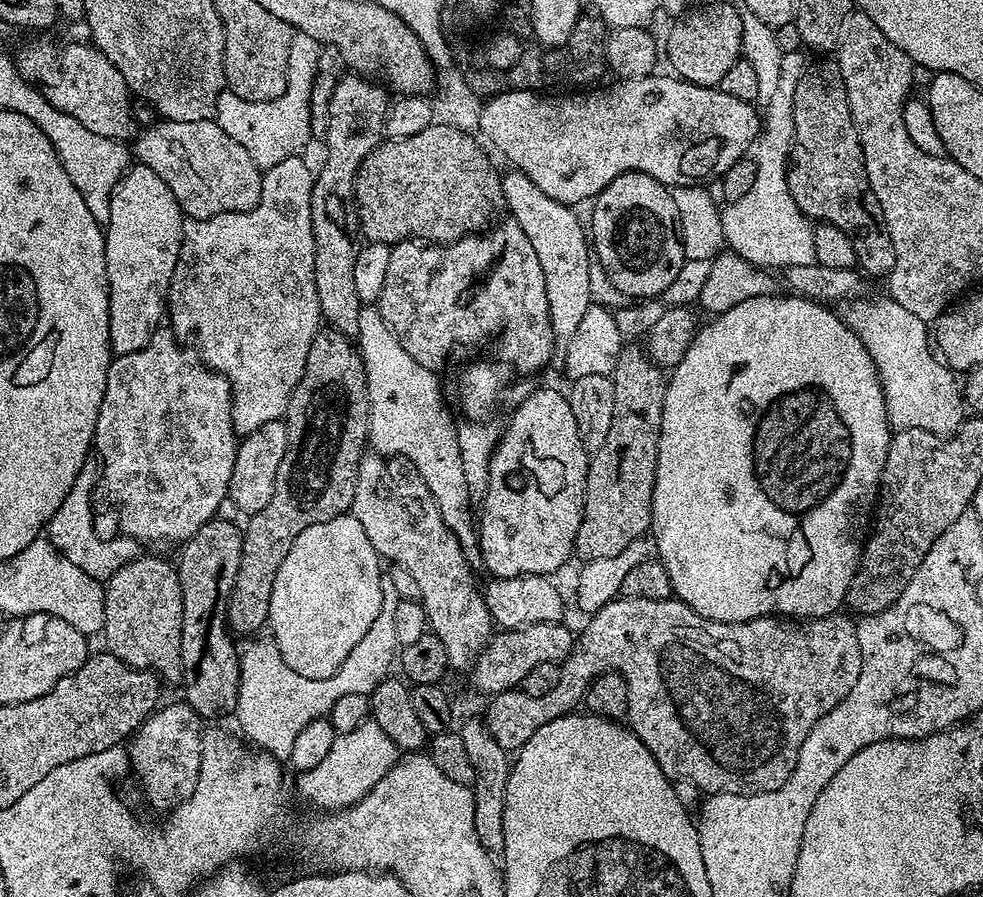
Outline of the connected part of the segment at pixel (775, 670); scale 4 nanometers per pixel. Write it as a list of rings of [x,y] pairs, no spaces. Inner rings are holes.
[[[617,598],[615,600],[611,600],[608,604],[603,604],[601,608],[597,608],[595,612],[591,613],[587,617],[588,625],[585,626],[584,632],[582,632],[580,635],[577,635],[575,637],[574,643],[568,653],[567,656],[564,657],[562,663],[559,665],[560,670],[560,677],[558,678],[558,682],[554,686],[554,690],[550,690],[550,694],[538,694],[537,696],[531,696],[530,694],[526,694],[525,692],[521,692],[519,690],[509,690],[506,692],[497,692],[495,695],[491,697],[492,700],[488,704],[488,713],[485,714],[485,716],[482,716],[482,723],[485,728],[487,728],[488,733],[492,736],[494,742],[498,746],[502,746],[506,750],[518,750],[522,745],[528,741],[530,738],[530,734],[534,734],[534,730],[538,730],[538,726],[546,726],[546,722],[554,722],[554,718],[558,718],[559,716],[567,716],[569,713],[573,711],[572,708],[575,706],[576,703],[580,700],[580,688],[581,692],[582,689],[587,685],[589,680],[593,680],[596,676],[599,676],[601,672],[607,672],[609,670],[616,672],[619,676],[622,675],[622,670],[618,670],[618,666],[614,666],[616,662],[620,664],[620,662],[624,662],[624,664],[640,664],[640,668],[628,668],[626,670],[626,674],[628,674],[628,677],[625,678],[625,683],[627,684],[627,698],[628,698],[628,710],[626,713],[626,724],[627,727],[631,728],[632,735],[635,737],[635,739],[641,740],[644,744],[644,747],[646,749],[647,755],[649,757],[653,756],[654,759],[656,759],[656,764],[658,767],[661,768],[662,771],[665,772],[668,776],[673,776],[676,780],[689,780],[690,783],[693,784],[696,788],[701,788],[702,791],[704,791],[704,794],[715,794],[718,792],[721,792],[722,794],[742,794],[743,796],[759,796],[762,792],[769,792],[770,790],[778,790],[778,786],[782,786],[785,784],[788,779],[790,778],[790,774],[794,770],[794,766],[796,765],[796,759],[798,758],[798,750],[802,746],[802,742],[806,742],[806,734],[810,734],[810,730],[814,725],[829,712],[830,710],[834,710],[834,706],[838,706],[840,703],[844,701],[845,698],[848,696],[849,690],[854,686],[854,682],[858,678],[858,670],[860,669],[860,651],[858,650],[858,634],[856,633],[856,624],[853,623],[853,621],[848,621],[846,617],[840,616],[841,614],[833,614],[830,616],[818,616],[815,618],[773,618],[770,616],[759,616],[758,618],[754,618],[753,620],[747,620],[746,622],[734,622],[733,624],[727,624],[726,622],[718,622],[717,620],[708,620],[705,616],[700,616],[694,609],[692,609],[690,606],[686,606],[682,601],[677,600],[675,598],[669,598],[667,600],[651,600],[650,598],[640,598],[639,600],[629,600],[627,598]],[[624,612],[684,612],[682,614],[682,618],[670,618],[670,628],[672,628],[672,636],[668,636],[668,646],[666,646],[666,650],[660,650],[660,642],[656,642],[656,640],[652,640],[652,636],[650,636],[650,640],[646,640],[648,636],[638,636],[638,652],[634,652],[636,656],[632,656],[632,654],[606,654],[606,650],[610,648],[610,642],[618,642],[618,630],[614,632],[614,626],[618,628],[622,628],[622,626],[626,626],[624,622],[616,622],[614,624],[614,616],[626,616]],[[586,644],[592,644],[594,648],[592,648],[592,654],[594,654],[594,658],[598,658],[602,664],[596,664],[598,666],[598,670],[592,666],[592,664],[588,664],[586,666]],[[658,658],[664,658],[666,660],[666,664],[668,666],[664,666],[664,668],[660,668],[658,666]]]

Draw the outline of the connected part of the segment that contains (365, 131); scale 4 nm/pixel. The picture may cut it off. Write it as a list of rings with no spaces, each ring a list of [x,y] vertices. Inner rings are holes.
[[[348,78],[336,90],[336,96],[328,96],[328,116],[324,128],[324,144],[328,153],[324,156],[324,165],[315,173],[311,190],[311,232],[314,234],[314,286],[318,294],[320,319],[331,331],[339,336],[356,338],[360,335],[361,300],[354,288],[354,262],[358,251],[352,245],[352,232],[357,229],[357,216],[352,213],[355,197],[356,171],[364,161],[366,154],[376,148],[380,136],[380,120],[384,107],[384,94],[356,78]]]

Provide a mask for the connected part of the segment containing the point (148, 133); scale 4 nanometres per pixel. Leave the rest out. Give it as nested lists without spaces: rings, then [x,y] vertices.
[[[215,119],[155,122],[139,134],[132,152],[139,163],[166,182],[183,215],[193,220],[205,220],[222,213],[244,213],[254,208],[261,196],[263,173],[250,154],[230,138]]]

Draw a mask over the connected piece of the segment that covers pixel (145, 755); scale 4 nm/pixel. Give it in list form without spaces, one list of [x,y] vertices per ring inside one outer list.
[[[186,702],[157,707],[132,733],[127,745],[131,775],[136,775],[144,796],[156,808],[171,810],[192,796],[204,759],[202,718]]]

